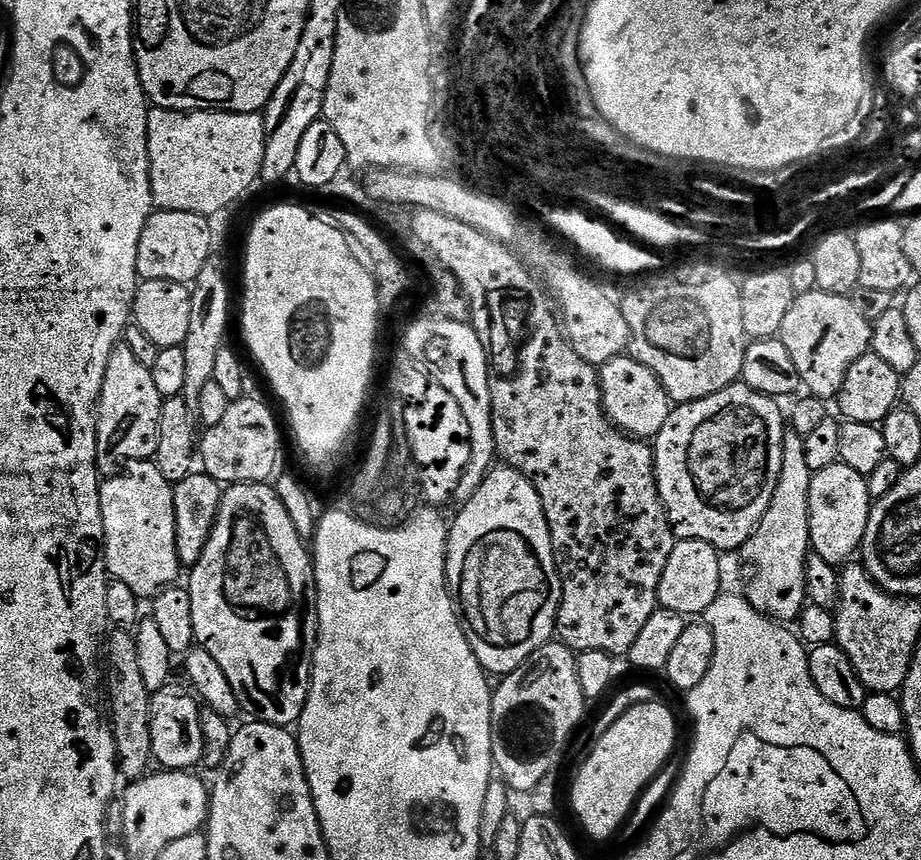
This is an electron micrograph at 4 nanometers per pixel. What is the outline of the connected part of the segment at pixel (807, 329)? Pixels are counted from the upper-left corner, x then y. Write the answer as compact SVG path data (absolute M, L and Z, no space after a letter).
M801 291L797 295L782 322L778 338L794 361L794 370L798 370L801 385L811 395L828 402L831 396L832 399L839 397L842 382L846 382L846 370L870 351L872 326L849 297L811 291Z

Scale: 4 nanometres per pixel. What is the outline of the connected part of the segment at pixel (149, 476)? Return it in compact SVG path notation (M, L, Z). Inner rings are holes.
M152 460L127 465L100 485L104 561L108 563L109 577L126 582L138 598L155 598L165 588L173 587L182 573L176 549L173 487Z

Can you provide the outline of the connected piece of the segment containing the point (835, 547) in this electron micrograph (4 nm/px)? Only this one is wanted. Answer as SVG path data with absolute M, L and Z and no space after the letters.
M837 462L826 466L826 470L812 473L809 490L811 551L837 566L851 561L855 557L852 555L861 551L873 503L865 476L844 463Z

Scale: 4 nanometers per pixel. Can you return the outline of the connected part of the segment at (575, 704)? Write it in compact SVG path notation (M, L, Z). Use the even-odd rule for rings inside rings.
M549 642L534 650L518 670L509 672L495 685L492 763L509 789L532 792L546 774L557 770L560 755L572 731L579 726L586 707L576 658L577 653L566 645Z

